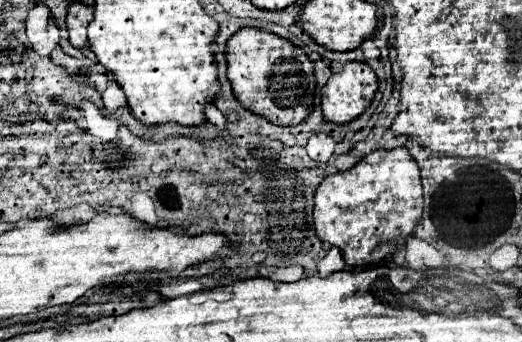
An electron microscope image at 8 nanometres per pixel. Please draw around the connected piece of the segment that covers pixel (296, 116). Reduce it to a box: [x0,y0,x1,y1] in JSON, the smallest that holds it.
[226,26,314,126]

